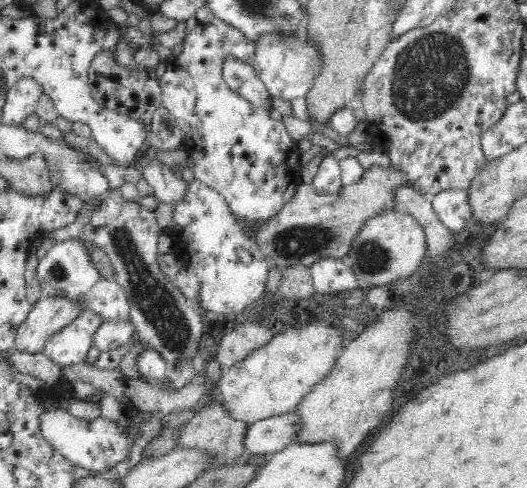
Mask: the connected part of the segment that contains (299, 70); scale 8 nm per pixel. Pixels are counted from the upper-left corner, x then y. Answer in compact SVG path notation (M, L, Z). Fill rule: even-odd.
M298 35L293 38L263 38L257 42L255 56L250 63L270 96L291 101L305 96L311 88L320 60L310 41L304 35Z

